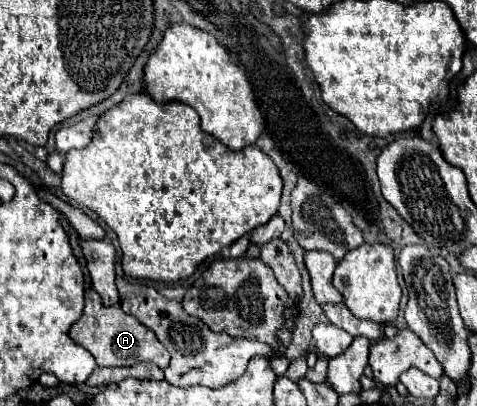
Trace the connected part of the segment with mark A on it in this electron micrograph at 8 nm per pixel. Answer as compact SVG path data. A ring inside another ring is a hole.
M86 290L84 294L84 312L78 322L72 324L68 330L68 336L84 346L96 360L98 366L134 366L138 362L154 362L162 370L170 362L168 350L160 344L154 332L150 332L144 324L140 324L134 316L124 314L118 304L114 306L104 306L96 290Z

